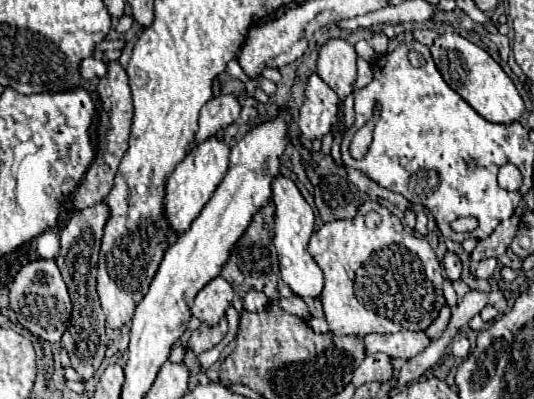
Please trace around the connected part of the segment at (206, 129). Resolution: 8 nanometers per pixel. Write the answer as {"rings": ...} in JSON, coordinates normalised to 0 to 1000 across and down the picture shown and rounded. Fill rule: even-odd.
{"rings":[[[440,236],[395,246],[380,271],[373,291],[373,326],[365,336],[365,361],[384,356],[384,346],[399,346],[399,336],[410,336],[425,316],[440,306],[448,291],[451,266],[444,256]]]}

